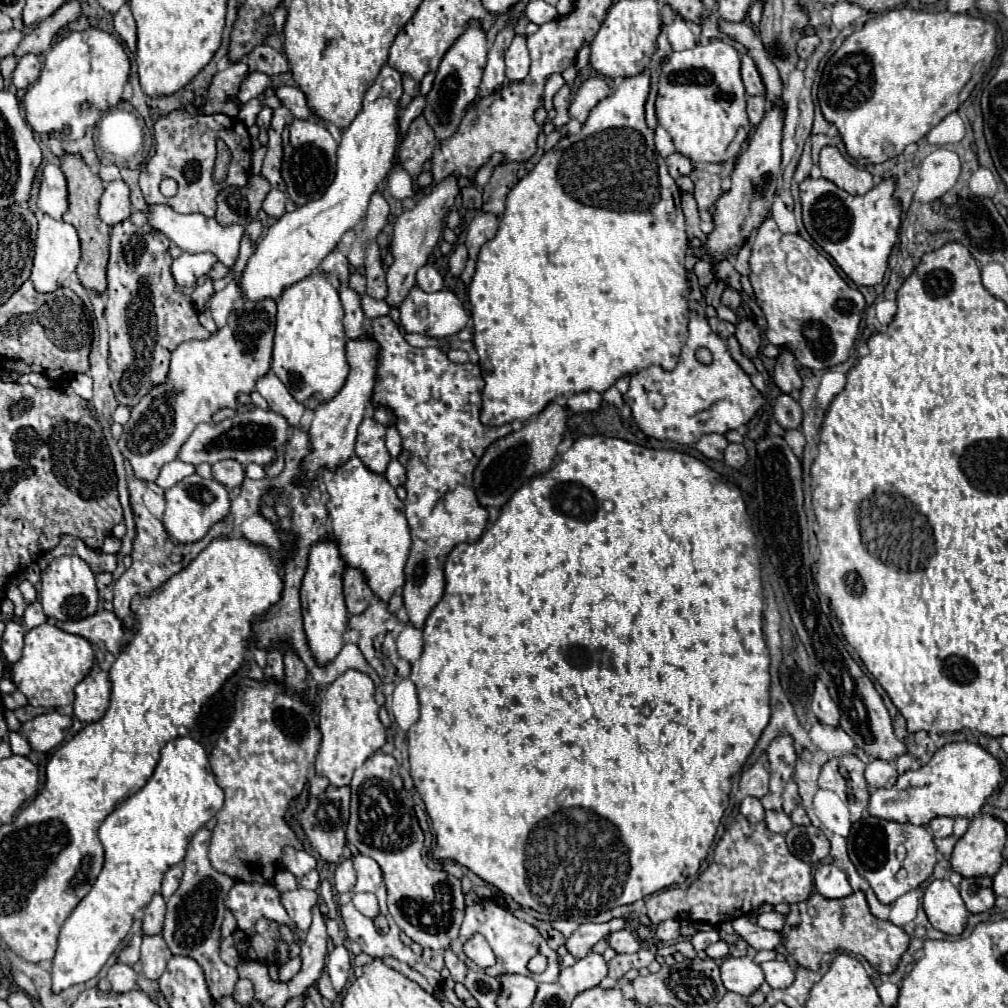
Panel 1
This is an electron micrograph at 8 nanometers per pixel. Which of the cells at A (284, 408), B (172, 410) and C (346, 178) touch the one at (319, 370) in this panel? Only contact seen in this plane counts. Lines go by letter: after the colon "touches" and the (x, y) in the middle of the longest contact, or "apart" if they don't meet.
A: touches (287, 388)
B: touches (273, 334)
C: touches (293, 284)

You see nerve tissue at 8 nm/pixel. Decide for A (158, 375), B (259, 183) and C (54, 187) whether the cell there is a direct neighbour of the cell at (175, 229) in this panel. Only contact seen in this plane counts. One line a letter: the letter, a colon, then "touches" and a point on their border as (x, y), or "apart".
A: touches (155, 229)
B: touches (229, 225)
C: apart

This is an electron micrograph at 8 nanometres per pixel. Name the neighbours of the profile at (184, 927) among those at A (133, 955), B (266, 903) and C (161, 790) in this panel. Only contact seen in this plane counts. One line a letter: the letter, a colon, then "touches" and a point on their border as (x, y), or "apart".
A: apart
B: touches (227, 895)
C: touches (189, 843)

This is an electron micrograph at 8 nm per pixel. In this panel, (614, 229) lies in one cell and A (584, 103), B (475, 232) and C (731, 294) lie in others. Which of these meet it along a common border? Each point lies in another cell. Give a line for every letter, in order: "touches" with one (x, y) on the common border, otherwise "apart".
A: touches (597, 105)
B: touches (489, 240)
C: apart

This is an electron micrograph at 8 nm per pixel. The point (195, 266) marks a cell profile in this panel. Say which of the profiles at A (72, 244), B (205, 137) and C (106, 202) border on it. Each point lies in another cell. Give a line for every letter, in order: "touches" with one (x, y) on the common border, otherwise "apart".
A: apart
B: apart
C: apart

